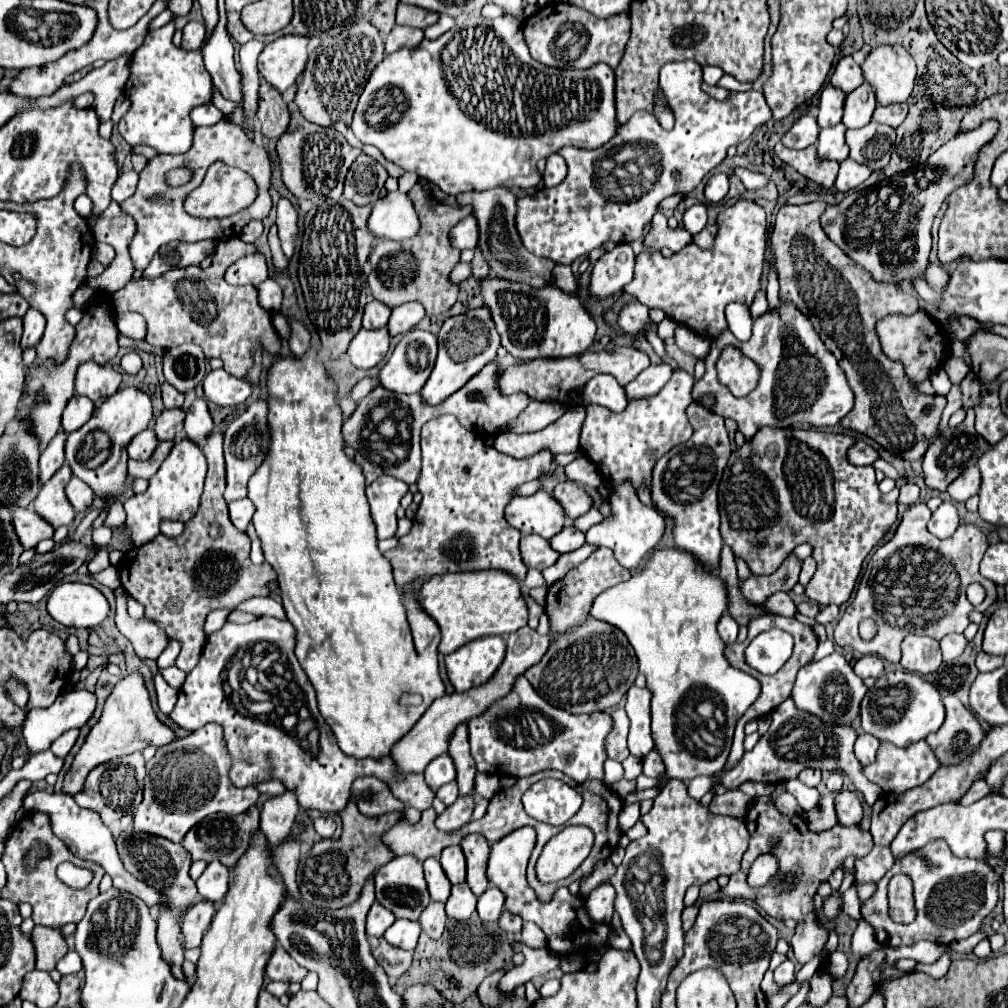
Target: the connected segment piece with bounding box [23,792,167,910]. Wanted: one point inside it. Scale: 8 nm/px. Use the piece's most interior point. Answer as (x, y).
(86, 836)

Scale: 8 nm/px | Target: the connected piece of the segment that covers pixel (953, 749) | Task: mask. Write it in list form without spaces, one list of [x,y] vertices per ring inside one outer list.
[[[957,696],[943,698],[947,718],[943,726],[927,736],[931,748],[935,748],[943,764],[957,764],[963,756],[969,756],[983,738],[983,728],[977,718],[959,702]]]

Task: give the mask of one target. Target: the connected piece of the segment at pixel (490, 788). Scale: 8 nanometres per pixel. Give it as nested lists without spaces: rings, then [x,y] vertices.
[[[477,774],[477,778],[475,778],[475,794],[491,800],[499,790],[499,776],[495,776],[495,774]]]

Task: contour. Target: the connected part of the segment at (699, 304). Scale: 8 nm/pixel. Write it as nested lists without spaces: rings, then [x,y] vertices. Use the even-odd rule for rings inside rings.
[[[751,200],[737,202],[735,206],[723,210],[717,222],[719,222],[719,232],[709,250],[703,250],[695,244],[687,244],[683,250],[679,250],[671,258],[665,258],[659,251],[641,252],[635,264],[635,278],[631,280],[631,286],[627,284],[625,288],[625,292],[629,292],[635,300],[645,304],[647,308],[661,308],[677,324],[683,324],[707,338],[715,338],[719,332],[727,330],[727,320],[723,310],[729,302],[751,304],[757,290],[761,290],[759,278],[763,272],[763,260],[765,260],[765,248],[767,248],[765,210],[757,206],[755,202]]]

